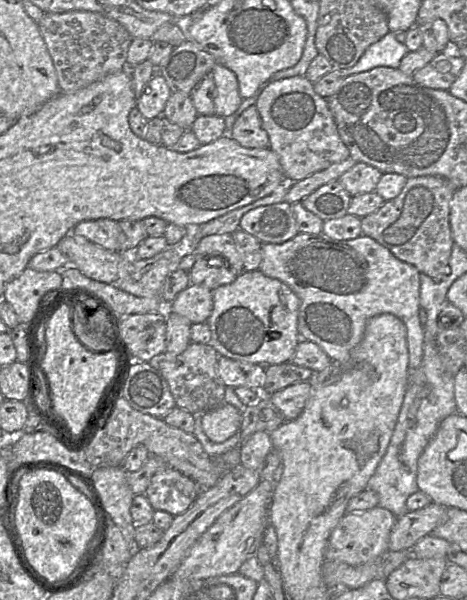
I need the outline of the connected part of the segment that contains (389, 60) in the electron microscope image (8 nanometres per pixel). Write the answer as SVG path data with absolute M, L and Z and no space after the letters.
M389 31L380 40L371 44L354 66L340 69L341 77L369 71L380 66L398 68L402 58L409 50L404 43L396 40L395 33L397 32Z

